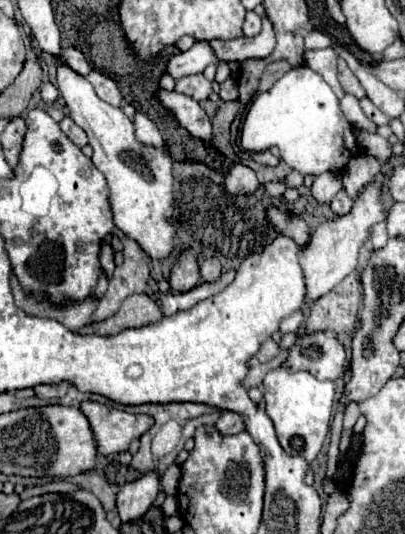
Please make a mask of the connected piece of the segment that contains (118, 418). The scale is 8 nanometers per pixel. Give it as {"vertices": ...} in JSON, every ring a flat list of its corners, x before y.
{"vertices":[[82,402,80,410,90,422,100,456,126,452,128,444,148,432,148,428,154,424,154,420,146,414,136,416,96,402]]}

